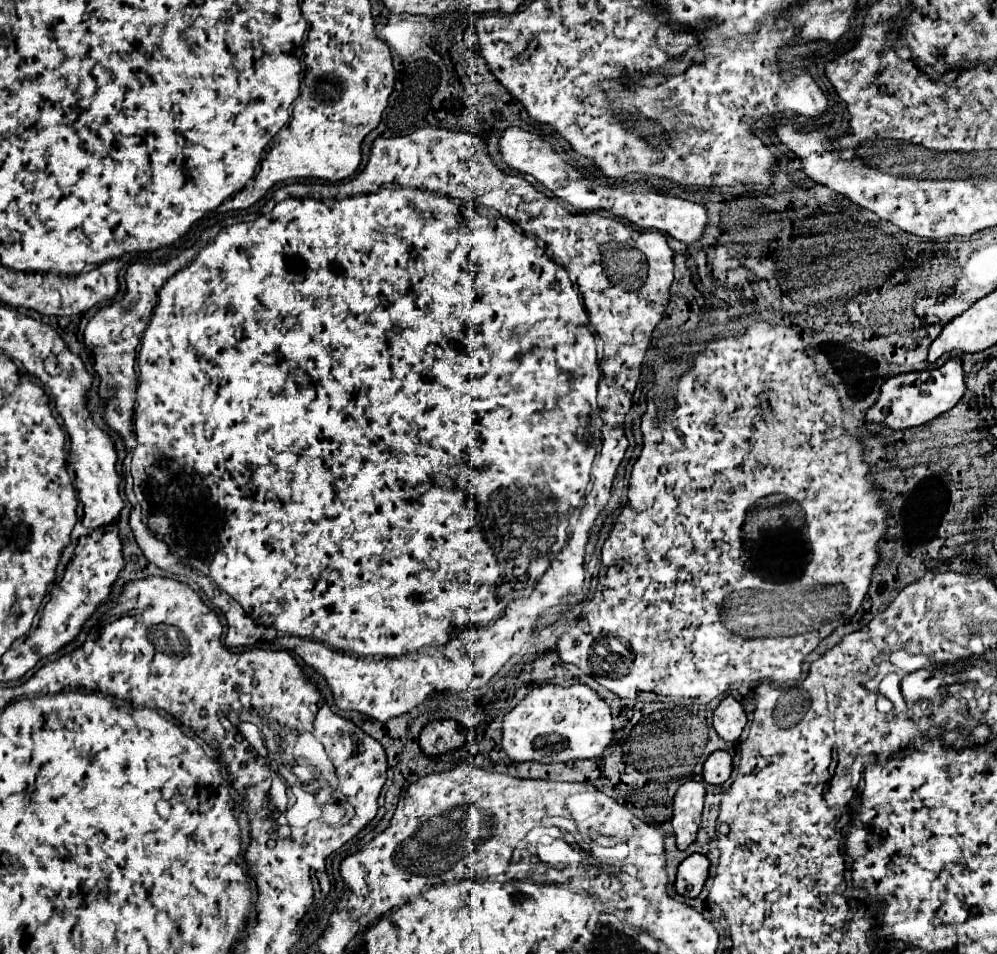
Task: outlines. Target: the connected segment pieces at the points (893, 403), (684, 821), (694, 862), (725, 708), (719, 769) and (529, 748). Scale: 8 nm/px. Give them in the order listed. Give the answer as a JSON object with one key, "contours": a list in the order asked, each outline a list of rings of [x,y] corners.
{"contours":[[[[948,359],[940,369],[932,371],[912,371],[890,377],[880,391],[880,399],[866,413],[868,421],[886,423],[890,429],[908,429],[924,425],[934,417],[950,411],[966,393],[966,379],[962,369],[962,359]]],[[[690,779],[678,787],[678,793],[674,797],[672,827],[674,827],[676,845],[680,851],[688,849],[688,845],[694,843],[696,839],[696,833],[702,823],[704,795],[706,795],[706,785],[700,781]]],[[[694,853],[690,857],[686,857],[680,867],[678,867],[678,877],[676,877],[676,891],[680,895],[686,895],[686,897],[698,897],[706,879],[708,879],[708,869],[710,869],[710,861],[700,855],[700,853]]],[[[726,697],[714,711],[714,729],[724,741],[736,741],[748,723],[744,707],[734,699]]],[[[714,751],[704,763],[704,781],[708,785],[722,785],[732,773],[732,757],[728,751]]],[[[588,685],[534,687],[502,721],[502,747],[514,761],[570,761],[600,757],[612,743],[610,705]]]]}

